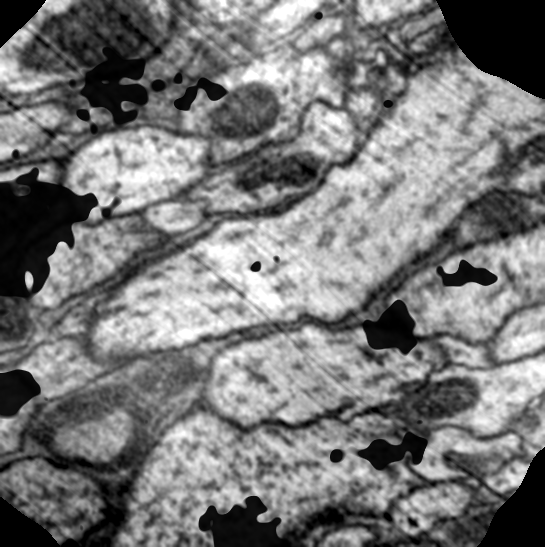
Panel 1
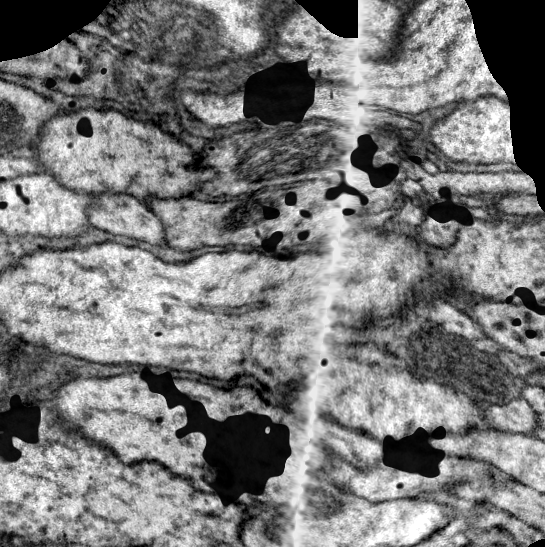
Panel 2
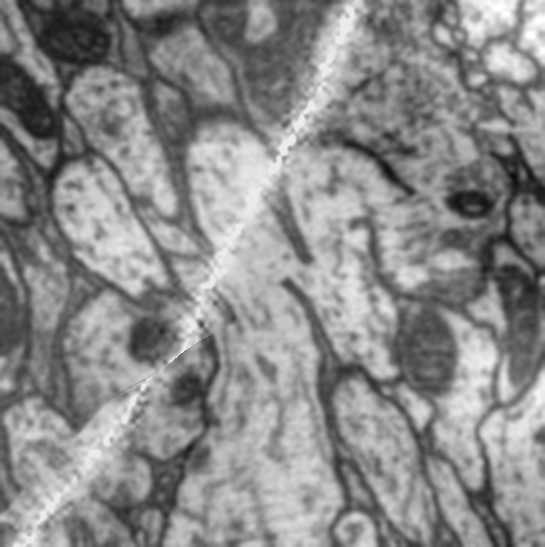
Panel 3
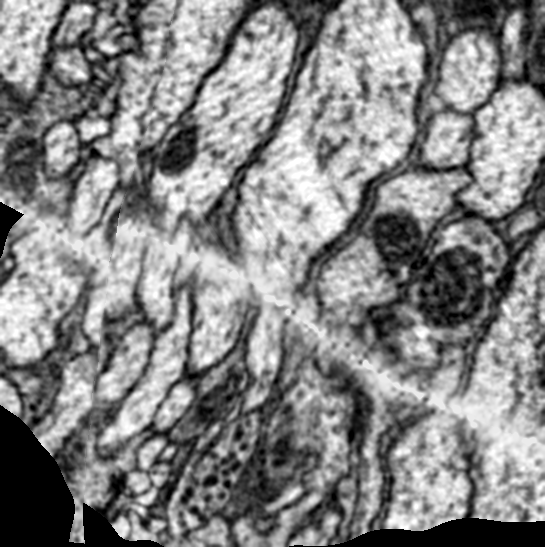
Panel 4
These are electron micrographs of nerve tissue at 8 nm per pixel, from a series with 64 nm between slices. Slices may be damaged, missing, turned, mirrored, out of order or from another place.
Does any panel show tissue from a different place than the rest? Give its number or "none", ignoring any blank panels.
none

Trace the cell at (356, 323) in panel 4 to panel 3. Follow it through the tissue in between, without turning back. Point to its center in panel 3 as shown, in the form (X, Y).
(169, 425)

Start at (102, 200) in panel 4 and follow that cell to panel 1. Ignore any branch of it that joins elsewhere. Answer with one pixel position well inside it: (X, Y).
(454, 449)

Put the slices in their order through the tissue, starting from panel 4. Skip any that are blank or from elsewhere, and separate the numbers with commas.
4, 2, 1, 3

